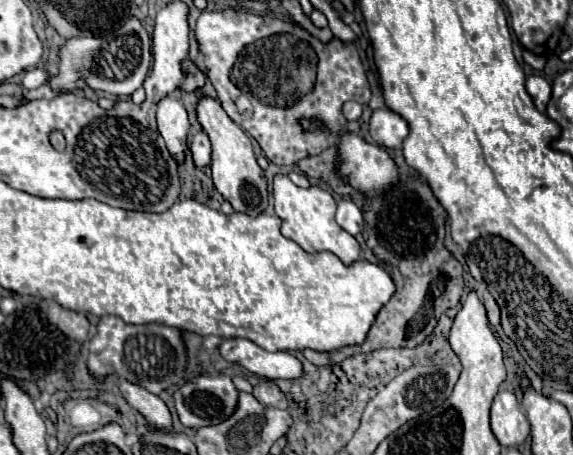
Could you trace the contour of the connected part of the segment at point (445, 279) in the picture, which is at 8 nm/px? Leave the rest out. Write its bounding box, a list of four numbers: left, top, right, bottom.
[329,174,463,364]

